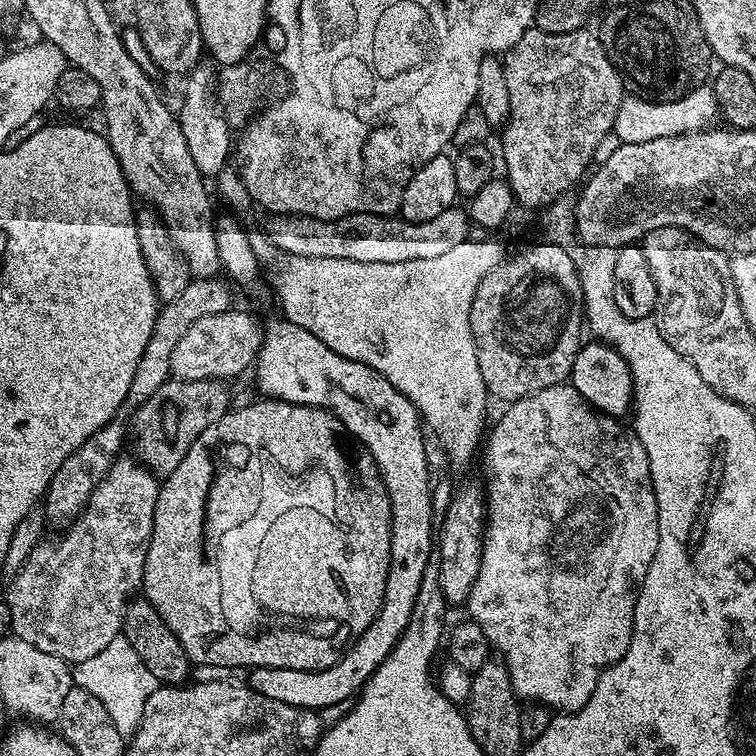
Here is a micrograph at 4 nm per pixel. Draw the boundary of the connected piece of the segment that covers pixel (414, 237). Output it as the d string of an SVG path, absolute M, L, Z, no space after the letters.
M460 206L448 208L438 218L410 222L399 215L375 216L355 212L342 218L323 220L306 214L282 212L267 217L269 245L284 251L285 257L350 258L350 262L410 262L414 258L435 258L462 246L470 238L470 216Z

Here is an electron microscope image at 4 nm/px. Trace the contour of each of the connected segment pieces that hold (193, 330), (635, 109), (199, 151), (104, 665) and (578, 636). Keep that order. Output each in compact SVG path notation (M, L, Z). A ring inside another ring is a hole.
M229 310L198 318L185 336L178 341L174 358L170 358L172 376L177 380L222 380L231 381L231 376L240 376L251 369L260 353L262 335L261 321L256 321L248 312Z
M701 86L698 88L695 88L693 92L686 93L683 98L680 100L675 100L674 103L670 102L650 102L649 100L643 100L641 96L634 96L631 94L625 95L624 102L622 106L618 106L618 118L614 122L614 126L612 127L612 132L614 133L614 136L617 136L617 141L619 141L620 144L633 144L634 142L654 142L654 138L670 138L672 135L674 136L682 136L685 132L699 132L701 130L707 129L709 125L713 123L712 119L717 119L718 116L718 109L716 106L716 95L712 93L711 87L708 86Z
M197 66L187 73L184 84L184 101L178 107L178 119L186 146L194 158L194 166L205 178L215 178L222 169L229 167L230 153L234 148L234 132L228 126L228 119L220 111L216 98L216 72ZM229 156L229 160L228 160Z
M123 634L109 642L94 658L86 658L82 662L71 665L72 683L75 687L86 690L106 706L106 714L110 714L110 722L118 729L118 734L131 738L136 733L142 722L142 710L146 710L146 698L154 694L158 686L154 674L146 670L146 662L138 658L134 646L130 646L128 639Z
M565 382L565 383L562 383L562 384L555 384L555 385L554 385L554 386L550 386L550 387L549 387L549 388L547 388L547 389L546 389L546 390L538 390L538 394L534 394L534 395L533 395L533 396L527 396L527 397L526 397L526 398L522 398L522 399L521 399L521 400L514 400L514 401L511 401L511 403L509 403L509 404L508 404L508 405L507 405L507 407L505 407L505 408L508 408L508 409L506 409L506 410L505 410L505 412L504 412L504 413L502 413L502 414L501 414L501 416L500 416L500 421L498 421L498 422L497 422L497 424L496 424L496 429L494 429L494 430L493 430L493 432L492 432L492 433L490 433L490 432L491 432L491 431L489 431L489 432L488 432L488 433L487 433L487 436L486 436L486 448L487 448L487 444L488 444L488 450L487 450L487 451L486 451L486 452L485 452L485 454L484 454L484 451L483 451L483 454L482 454L482 460L483 460L483 456L484 456L484 468L485 468L485 470L486 470L486 471L488 471L488 488L487 488L487 484L486 484L486 523L485 523L485 525L484 525L484 535L483 535L483 537L482 537L482 562L481 562L481 563L480 563L480 565L479 565L479 566L478 566L478 578L474 578L474 586L473 586L473 587L472 587L472 589L471 589L471 590L470 590L470 594L469 594L469 595L468 595L468 603L467 603L467 605L466 605L466 611L468 611L468 612L467 612L467 615L468 615L468 616L469 616L469 617L470 617L470 618L471 618L471 619L472 619L472 620L473 620L473 621L474 621L474 622L478 622L478 626L482 626L482 634L486 634L486 638L487 638L487 639L488 639L488 642L489 642L489 645L491 645L491 647L492 647L492 648L493 648L493 649L495 649L495 651L496 651L496 648L497 648L497 650L498 650L498 651L500 651L500 652L497 652L497 653L498 653L498 656L499 656L499 659L501 659L501 660L503 660L503 661L504 661L504 665L506 665L506 667L507 667L507 668L508 668L508 673L509 673L509 674L510 674L510 682L511 682L511 683L512 683L512 689L513 689L513 690L514 690L514 691L516 691L516 694L517 694L517 697L519 697L519 699L520 699L520 700L521 700L521 701L524 701L524 702L535 702L535 703L538 703L538 704L540 704L540 705L544 705L544 706L545 706L545 708L548 708L548 709L551 709L551 710L555 710L555 711L556 711L556 712L557 712L557 713L562 713L562 712L576 712L576 711L578 711L578 709L579 709L579 708L581 708L581 707L582 707L582 706L586 706L586 702L587 702L587 701L588 701L588 699L589 699L589 698L590 698L590 694L591 694L591 693L592 693L592 691L593 691L593 690L594 690L594 686L595 686L595 685L596 685L596 683L597 683L597 682L598 682L598 678L599 678L599 677L600 677L600 675L602 675L602 673L604 673L604 670L605 670L605 668L609 668L609 666L610 666L610 665L611 665L611 664L616 664L616 663L617 663L617 662L619 662L619 660L621 660L621 658L622 658L622 657L624 657L624 655L625 655L625 654L626 654L626 650L627 650L627 649L628 649L628 647L629 647L629 646L630 646L630 638L631 638L631 637L632 637L632 627L633 627L633 626L634 626L634 606L635 606L635 605L636 605L636 593L637 593L637 591L638 591L638 589L639 589L639 587L640 587L640 585L641 585L641 584L643 584L643 582L644 582L644 576L645 576L645 574L646 574L646 573L648 573L648 567L649 567L649 566L650 566L650 562L651 562L651 561L652 561L652 559L653 559L653 558L654 558L654 554L655 554L655 553L656 553L656 551L657 551L657 550L658 550L658 506L657 506L657 505L656 505L656 495L655 495L655 494L654 494L654 490L653 490L653 489L652 489L652 479L651 479L651 478L650 478L650 462L649 462L649 461L648 461L648 459L647 459L647 458L646 458L646 450L642 450L642 442L641 442L641 441L640 441L640 439L639 439L639 438L638 438L638 437L636 437L636 434L635 434L635 431L633 431L633 429L632 429L632 428L631 428L631 427L628 427L628 428L623 428L623 426L622 426L622 425L620 425L620 424L623 424L623 423L621 423L621 421L620 421L620 420L619 420L619 419L617 419L617 417L614 417L614 416L608 416L608 415L606 415L606 414L605 414L605 413L604 413L604 412L598 412L598 411L596 411L596 409L595 409L595 408L591 408L591 406L589 406L589 405L588 405L588 404L587 404L587 403L586 403L586 402L585 402L585 401L584 401L584 399L583 399L583 398L582 398L582 394L578 394L578 390L577 390L577 389L576 389L576 388L574 388L574 387L572 387L572 385L571 385L571 383L568 383L568 382Z

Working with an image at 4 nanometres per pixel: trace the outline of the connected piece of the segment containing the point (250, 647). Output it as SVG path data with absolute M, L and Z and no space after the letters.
M271 398L259 399L254 401L253 404L244 404L241 408L233 407L225 416L218 418L218 422L206 426L206 430L202 430L202 434L198 434L194 446L190 446L186 458L182 458L182 462L178 462L178 466L174 471L160 484L158 502L154 506L152 537L150 538L150 546L146 554L146 562L144 563L142 596L143 599L151 602L154 610L158 610L162 622L166 622L166 626L170 626L170 630L178 638L178 642L182 642L188 659L193 665L205 664L208 668L244 668L243 670L251 670L253 668L289 668L299 672L317 672L323 668L334 666L334 662L338 662L343 658L352 641L359 638L372 625L378 610L382 606L382 598L386 590L386 574L390 570L390 530L392 529L390 498L386 494L386 486L378 478L373 479L372 496L368 493L368 475L373 475L374 472L372 455L363 446L360 446L357 447L356 456L352 456L352 448L348 445L350 442L344 431L344 423L334 413L328 412L324 408L315 408L314 406L291 404L290 402L282 402L281 400L273 400Z

